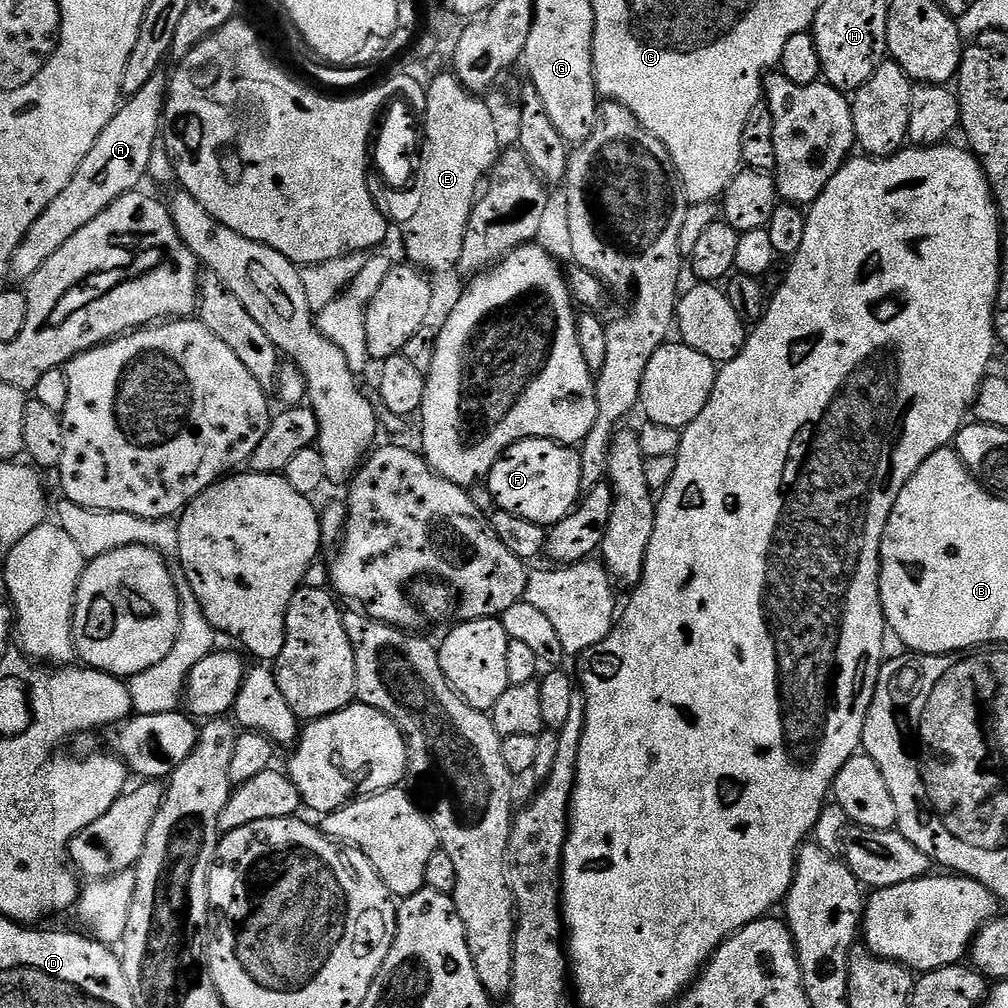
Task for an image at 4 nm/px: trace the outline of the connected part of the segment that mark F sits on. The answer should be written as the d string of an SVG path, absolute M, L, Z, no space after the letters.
M519 440L492 467L486 486L492 491L499 511L551 526L567 518L577 507L582 496L581 478L580 454L575 447L554 440Z

